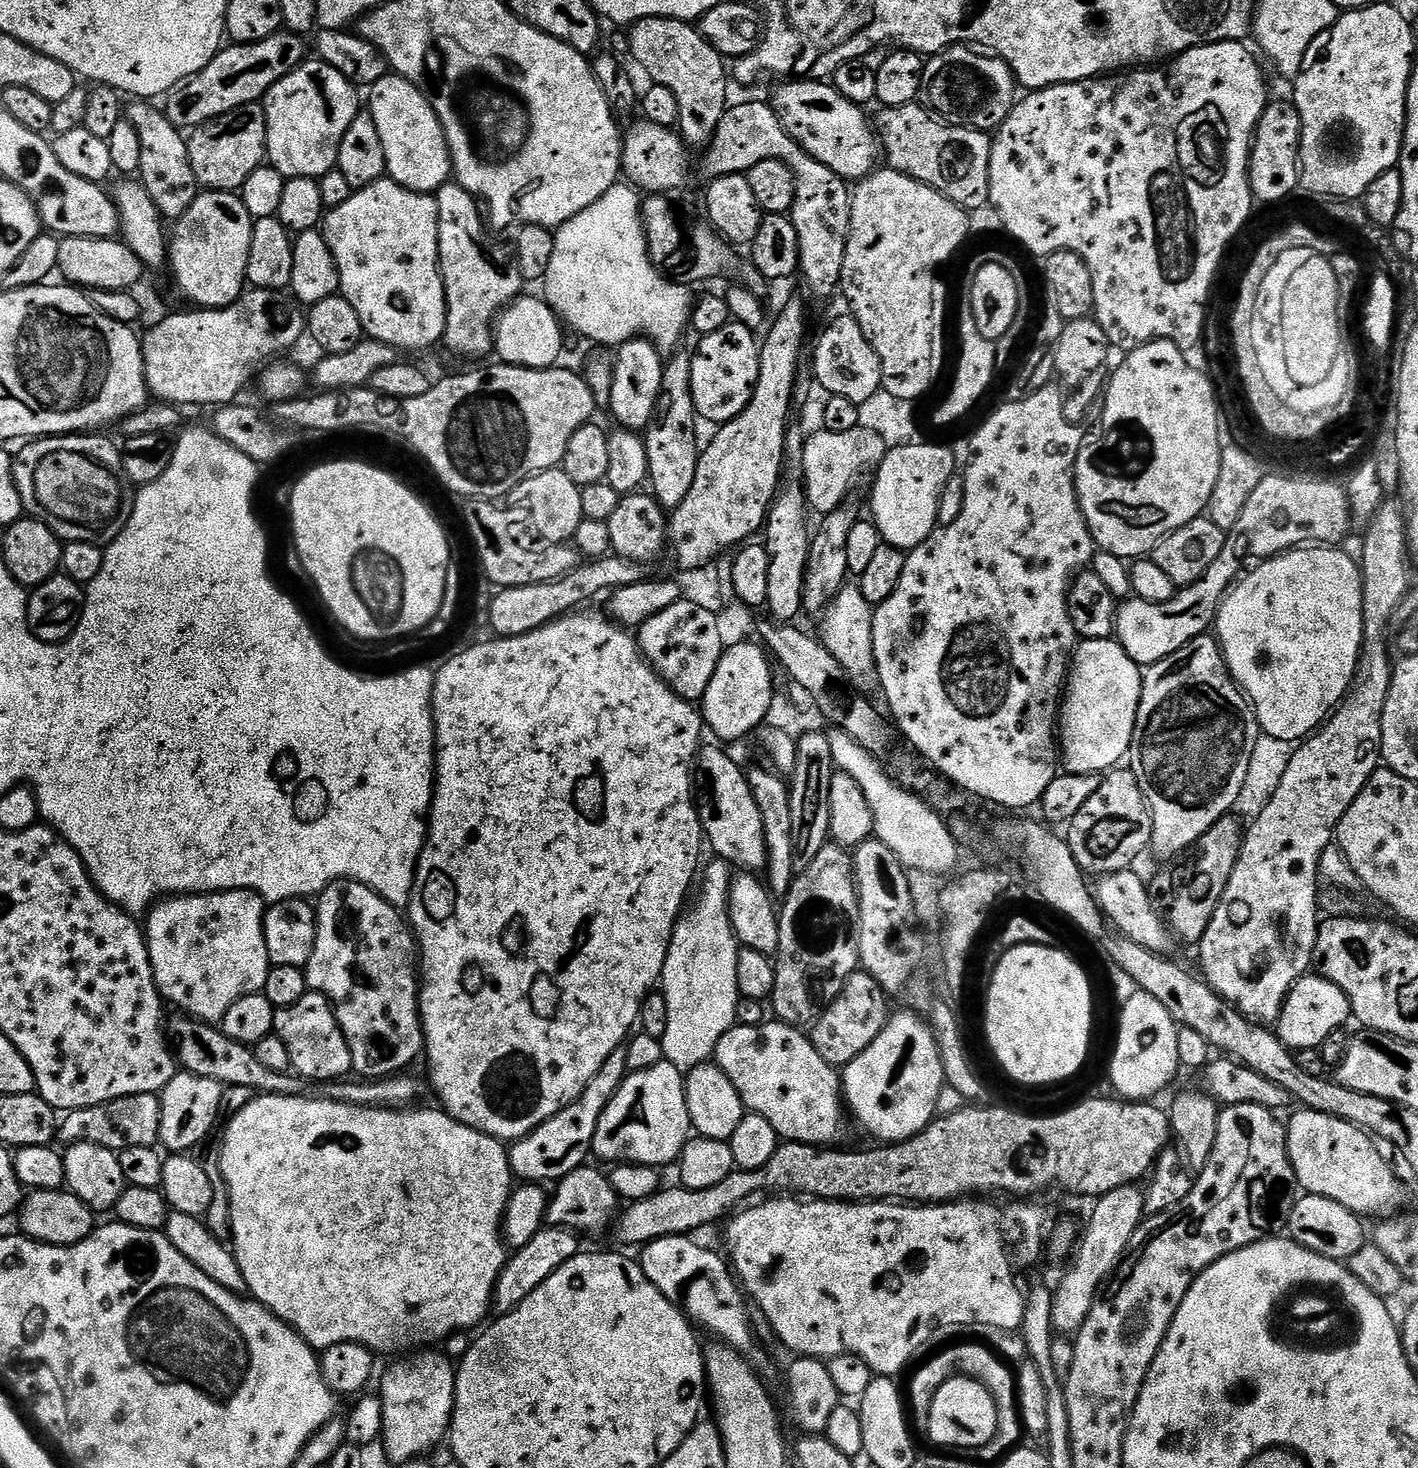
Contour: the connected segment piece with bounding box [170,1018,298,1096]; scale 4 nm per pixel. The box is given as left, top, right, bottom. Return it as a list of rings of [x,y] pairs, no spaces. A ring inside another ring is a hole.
[[[179,1018],[170,1024],[170,1032],[176,1035],[174,1052],[178,1064],[185,1072],[193,1072],[196,1076],[205,1076],[217,1080],[222,1086],[233,1084],[249,1088],[254,1094],[265,1096],[294,1096],[297,1095],[298,1083],[295,1075],[288,1072],[267,1072],[258,1062],[255,1051],[247,1044],[236,1044],[229,1040],[219,1027],[191,1018]]]

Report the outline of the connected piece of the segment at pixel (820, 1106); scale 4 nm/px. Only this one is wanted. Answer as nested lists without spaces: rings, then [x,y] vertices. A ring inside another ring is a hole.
[[[761,1022],[758,1024],[740,1024],[734,1026],[722,1038],[716,1047],[714,1063],[724,1073],[734,1090],[740,1095],[745,1109],[749,1113],[766,1118],[774,1126],[781,1141],[794,1144],[815,1144],[832,1146],[844,1132],[846,1108],[842,1103],[842,1076],[833,1065],[827,1064],[814,1050],[811,1039],[804,1036],[799,1027],[779,1022]]]

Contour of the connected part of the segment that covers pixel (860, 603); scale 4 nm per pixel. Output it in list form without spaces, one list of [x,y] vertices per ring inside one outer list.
[[[845,586],[837,593],[834,602],[824,609],[820,620],[818,639],[824,649],[840,663],[844,675],[849,681],[857,684],[859,691],[864,694],[876,692],[880,679],[876,674],[874,650],[872,649],[872,613],[873,605],[862,598],[859,587]]]

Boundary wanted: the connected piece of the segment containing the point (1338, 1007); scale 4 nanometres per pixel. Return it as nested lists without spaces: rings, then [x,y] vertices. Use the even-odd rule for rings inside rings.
[[[1305,974],[1288,992],[1278,1019],[1274,1024],[1275,1035],[1284,1043],[1285,1049],[1316,1048],[1324,1044],[1352,1016],[1352,1007],[1346,994],[1338,986],[1319,974]]]

